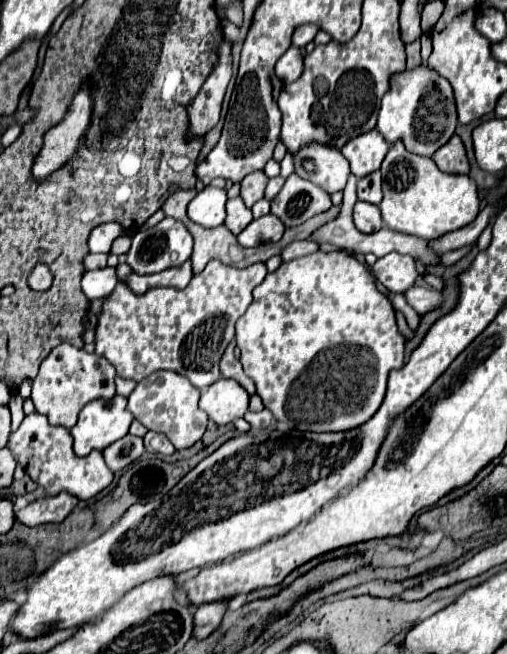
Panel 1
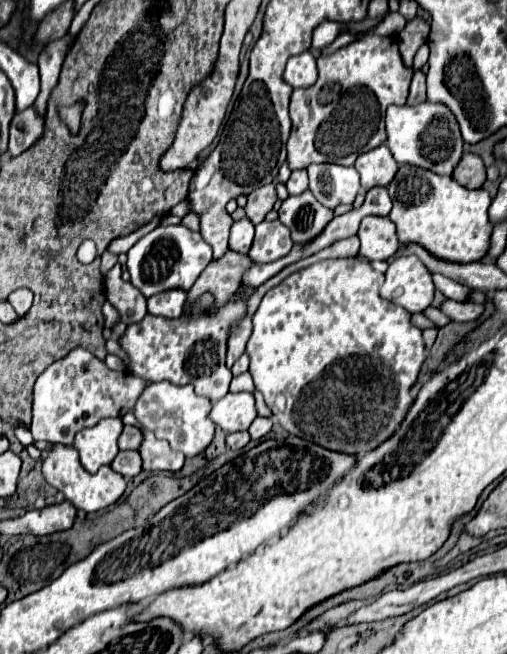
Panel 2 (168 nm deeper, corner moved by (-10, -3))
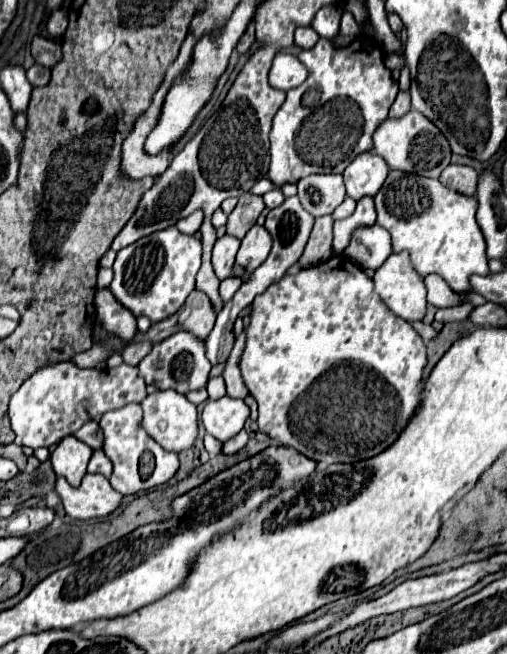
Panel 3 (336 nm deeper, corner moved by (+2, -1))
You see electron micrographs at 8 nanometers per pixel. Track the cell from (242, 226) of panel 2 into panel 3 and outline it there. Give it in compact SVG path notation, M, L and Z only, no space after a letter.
M224 234L220 240L216 240L214 250L212 250L212 266L220 280L236 276L234 274L234 258L236 258L238 248L240 248L240 240L234 236Z

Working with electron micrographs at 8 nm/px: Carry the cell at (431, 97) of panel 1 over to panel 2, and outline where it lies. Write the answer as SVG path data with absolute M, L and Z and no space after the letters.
M420 102L416 106L390 106L386 110L388 148L398 164L428 168L436 174L452 174L462 156L462 134L452 110L440 102Z

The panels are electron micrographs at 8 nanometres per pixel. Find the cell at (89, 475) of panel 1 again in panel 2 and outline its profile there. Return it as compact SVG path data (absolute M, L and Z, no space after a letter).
M50 444L42 456L42 476L50 486L60 490L66 496L66 500L70 500L74 506L78 506L84 512L98 512L102 508L108 508L126 490L124 476L114 472L110 466L102 466L96 474L90 474L88 470L84 470L78 458L78 450L74 446Z

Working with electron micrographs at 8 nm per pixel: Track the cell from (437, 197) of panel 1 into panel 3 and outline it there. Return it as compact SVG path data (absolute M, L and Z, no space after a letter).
M392 170L374 196L374 204L378 214L376 224L390 232L394 252L410 252L412 266L420 276L438 274L456 294L466 294L472 290L472 274L490 274L484 236L474 218L476 198L458 194L442 186L440 180Z

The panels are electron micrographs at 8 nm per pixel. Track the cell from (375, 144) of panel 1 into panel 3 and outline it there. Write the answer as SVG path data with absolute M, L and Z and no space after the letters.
M364 152L344 170L344 186L350 198L376 196L388 176L388 164L374 152Z

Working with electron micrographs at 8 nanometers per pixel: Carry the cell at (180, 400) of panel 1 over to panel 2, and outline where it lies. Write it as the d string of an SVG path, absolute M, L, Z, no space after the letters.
M168 380L148 384L144 392L140 394L136 406L134 406L134 416L136 420L146 428L156 434L156 438L164 438L170 442L174 450L180 450L186 458L198 456L208 448L208 444L214 438L214 422L208 418L208 410L212 408L210 400L204 396L198 396L194 392L192 384L172 384Z

